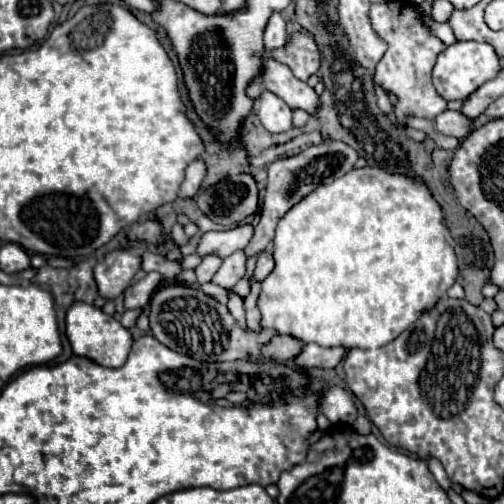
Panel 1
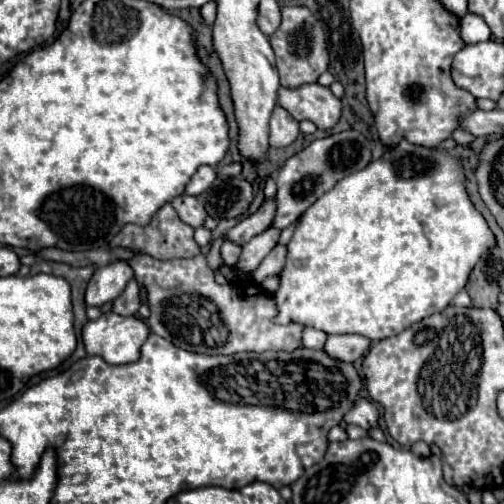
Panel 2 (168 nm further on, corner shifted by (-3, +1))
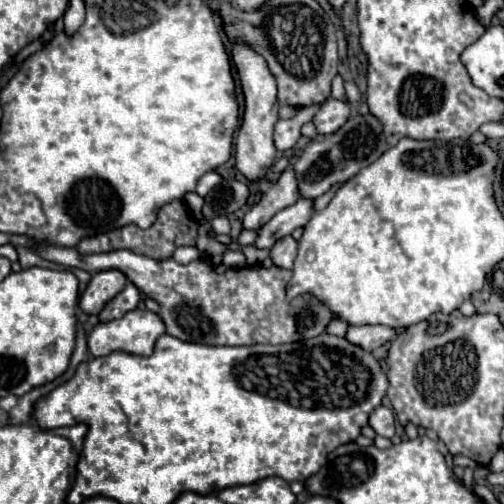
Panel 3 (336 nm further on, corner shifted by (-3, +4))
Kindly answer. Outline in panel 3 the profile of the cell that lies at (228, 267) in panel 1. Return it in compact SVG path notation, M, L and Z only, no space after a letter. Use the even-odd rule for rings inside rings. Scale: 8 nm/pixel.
M301 197L295 205L279 211L267 225L259 229L259 241L255 243L259 249L271 249L279 237L291 235L297 227L303 227L313 217L313 199Z

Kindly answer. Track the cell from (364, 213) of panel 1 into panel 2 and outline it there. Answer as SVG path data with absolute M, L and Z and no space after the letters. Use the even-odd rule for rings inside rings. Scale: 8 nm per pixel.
M401 140L397 148L391 148L379 160L369 162L367 168L353 172L351 176L345 176L343 180L339 180L339 184L335 184L333 190L329 190L327 194L317 198L301 214L299 224L295 226L293 238L287 244L287 260L285 260L285 268L279 276L279 290L273 294L273 298L277 302L277 310L279 310L277 322L279 324L295 322L301 326L311 326L311 328L323 330L325 334L359 334L373 342L395 336L399 332L411 328L425 316L431 316L435 310L441 312L445 306L449 306L453 296L467 284L467 278L469 278L471 268L475 266L475 260L479 260L479 256L493 244L495 244L493 232L489 230L485 218L475 210L475 206L471 204L471 200L465 192L463 172L461 172L461 166L457 164L457 160L451 158L449 154L445 154L443 150L423 148L423 146L415 146L407 140Z

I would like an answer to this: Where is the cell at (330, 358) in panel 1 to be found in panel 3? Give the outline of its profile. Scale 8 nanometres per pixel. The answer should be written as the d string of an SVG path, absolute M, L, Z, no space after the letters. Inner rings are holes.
M355 325L347 331L347 339L367 351L373 351L385 345L387 341L391 341L395 333L397 331L393 327L385 327L385 325Z

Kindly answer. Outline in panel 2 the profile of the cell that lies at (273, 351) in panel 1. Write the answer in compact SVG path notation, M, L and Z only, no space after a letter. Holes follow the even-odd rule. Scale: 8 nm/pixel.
M305 328L303 330L303 342L301 342L301 346L315 350L315 348L323 348L325 340L327 340L325 332L319 332L315 328Z

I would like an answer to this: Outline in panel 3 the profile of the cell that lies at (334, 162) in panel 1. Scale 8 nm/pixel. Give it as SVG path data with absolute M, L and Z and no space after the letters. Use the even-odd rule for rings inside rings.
M365 113L365 115L351 117L337 133L327 135L327 137L319 139L319 141L313 141L301 153L301 157L297 159L295 173L297 173L301 197L315 199L315 197L323 195L325 191L329 191L331 185L349 181L363 167L367 167L373 161L377 161L387 149L389 147L387 147L385 135L383 135L383 125L381 125L381 121L375 115Z

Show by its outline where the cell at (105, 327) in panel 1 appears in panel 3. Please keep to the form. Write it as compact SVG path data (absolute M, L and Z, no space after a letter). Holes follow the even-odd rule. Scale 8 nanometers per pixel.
M133 309L125 317L99 323L89 333L87 345L93 357L113 351L127 351L133 355L151 355L155 341L165 333L163 319L147 309Z

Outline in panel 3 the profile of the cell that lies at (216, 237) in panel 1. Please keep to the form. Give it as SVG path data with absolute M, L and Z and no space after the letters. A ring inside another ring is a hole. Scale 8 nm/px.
M287 167L281 173L279 181L267 193L263 193L261 201L245 215L243 227L245 229L261 229L275 213L293 205L297 199L299 199L299 189L297 189L295 171L293 171L293 167Z

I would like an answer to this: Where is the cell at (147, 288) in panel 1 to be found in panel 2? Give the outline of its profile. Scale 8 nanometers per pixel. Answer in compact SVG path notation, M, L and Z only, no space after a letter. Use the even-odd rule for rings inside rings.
M131 280L125 288L125 292L113 302L113 312L121 316L135 316L141 306L141 296L139 296L139 284L137 280Z

